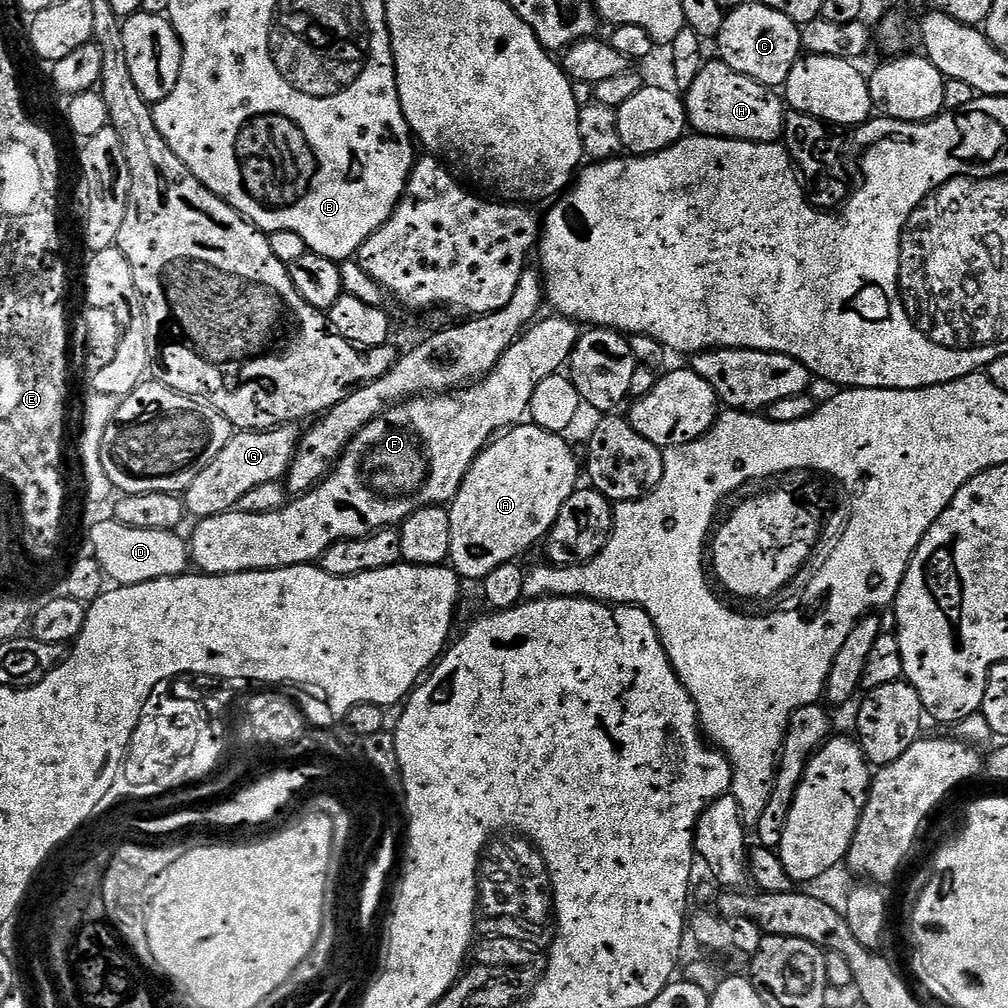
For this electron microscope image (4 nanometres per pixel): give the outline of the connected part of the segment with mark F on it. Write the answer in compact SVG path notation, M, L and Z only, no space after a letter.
M548 314L543 318L537 319L521 335L520 339L515 340L506 350L506 354L502 354L500 361L493 366L491 372L487 376L467 385L459 394L425 394L423 396L414 396L411 400L403 400L400 404L393 404L388 411L375 416L363 430L354 437L346 446L343 456L336 464L336 467L316 485L310 492L304 493L289 499L279 512L272 513L242 513L237 510L224 512L220 516L206 516L195 521L196 529L190 535L190 560L193 565L196 564L201 573L205 576L226 576L230 572L263 572L266 568L289 568L290 566L298 566L299 564L311 564L319 561L320 557L326 554L326 550L330 550L330 546L334 546L339 540L361 540L364 536L371 536L372 533L381 530L391 529L393 526L403 524L406 518L410 518L410 514L414 514L423 508L433 506L447 505L458 494L458 490L462 486L462 482L466 478L466 474L470 470L470 466L476 461L482 449L488 447L492 443L497 434L503 433L505 430L521 423L528 416L528 403L530 398L534 398L534 390L546 379L555 377L559 368L563 369L568 363L568 357L572 355L574 346L580 341L582 328L575 320L568 319L567 316L559 314Z

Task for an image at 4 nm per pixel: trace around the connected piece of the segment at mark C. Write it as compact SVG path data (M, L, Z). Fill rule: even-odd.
M758 2L740 4L733 12L729 11L725 15L722 30L714 37L714 44L720 47L719 59L730 66L730 70L738 70L738 74L746 74L746 78L754 78L754 82L776 90L784 85L790 70L802 55L801 25L770 6L762 6Z

